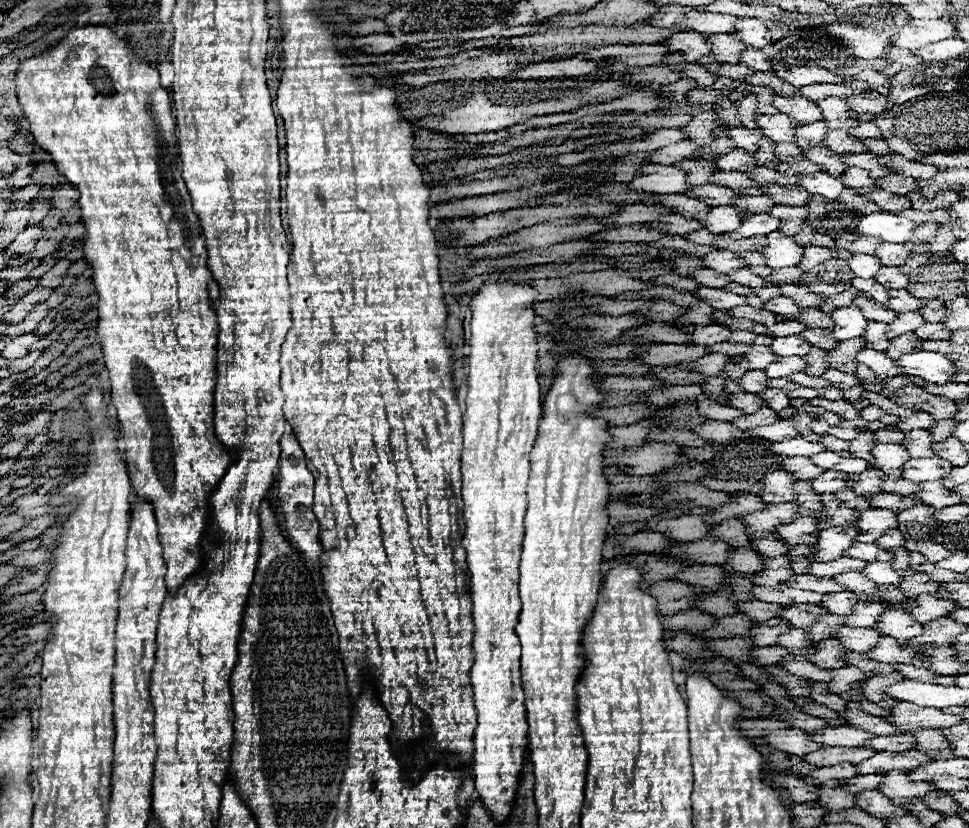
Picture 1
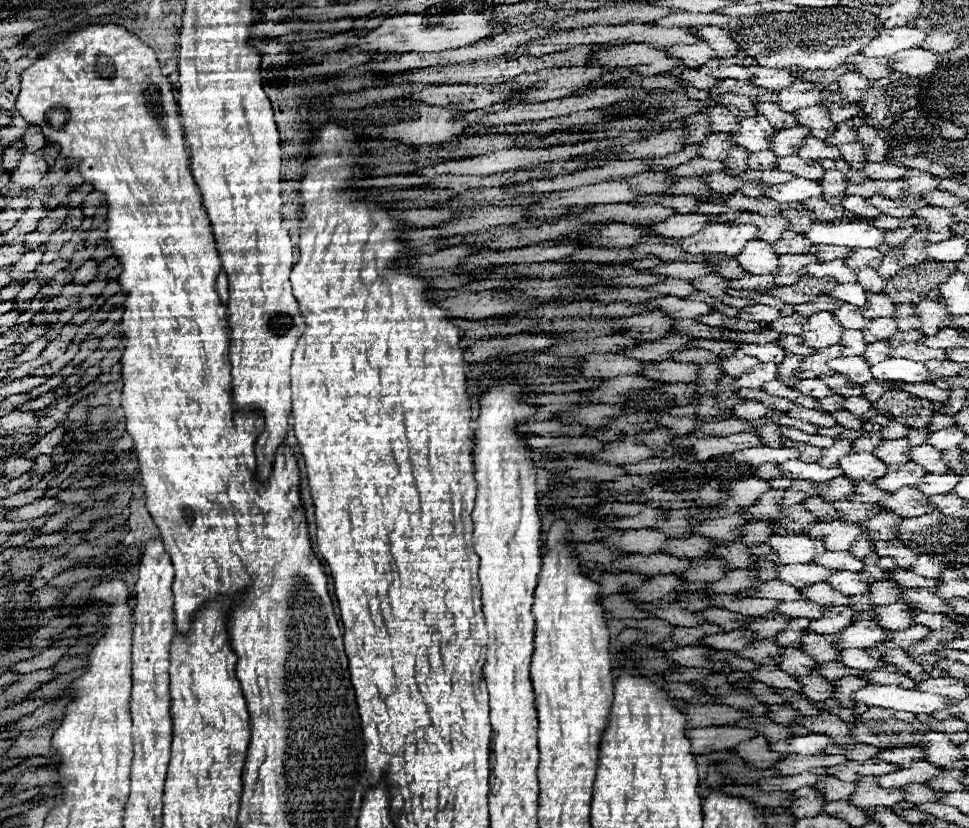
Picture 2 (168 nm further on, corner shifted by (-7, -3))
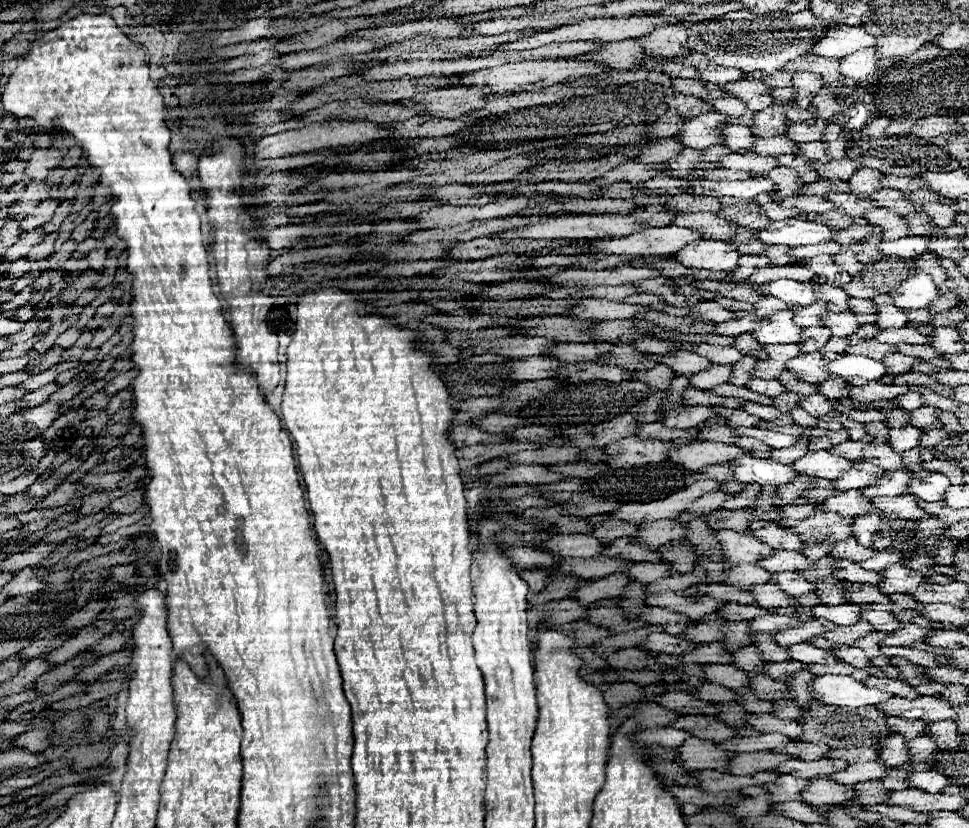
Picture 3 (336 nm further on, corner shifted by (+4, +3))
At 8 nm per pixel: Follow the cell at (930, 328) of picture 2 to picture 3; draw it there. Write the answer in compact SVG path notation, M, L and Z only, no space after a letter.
M878 294L874 298L874 304L878 306L878 326L880 328L902 328L908 324L908 314L894 304L894 300L888 294Z

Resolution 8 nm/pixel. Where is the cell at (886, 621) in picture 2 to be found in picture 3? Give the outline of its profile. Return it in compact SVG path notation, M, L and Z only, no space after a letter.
M818 604L812 608L812 614L816 618L826 618L830 622L836 622L840 626L852 626L860 620L860 614L866 610L864 604L838 604L838 606L824 606L824 604Z

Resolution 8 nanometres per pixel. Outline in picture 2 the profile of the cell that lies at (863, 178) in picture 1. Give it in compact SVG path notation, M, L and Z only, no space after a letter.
M825 170L825 174L817 180L823 186L823 196L825 198L841 198L845 196L845 188L849 186L845 176L837 170Z

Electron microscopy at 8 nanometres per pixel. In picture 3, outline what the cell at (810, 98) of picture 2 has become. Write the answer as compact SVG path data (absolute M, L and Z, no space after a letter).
M744 78L744 80L730 82L724 86L724 90L730 92L732 96L744 100L748 104L748 108L754 112L764 110L770 104L774 104L774 98L770 94L772 88L768 84L764 84L762 80L756 80L756 78Z

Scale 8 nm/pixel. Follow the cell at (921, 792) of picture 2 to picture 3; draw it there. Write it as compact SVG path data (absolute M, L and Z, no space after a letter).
M870 780L870 782L856 784L856 790L858 790L856 800L858 800L860 804L878 804L878 802L886 802L888 796L890 796L890 790L886 790L880 780Z

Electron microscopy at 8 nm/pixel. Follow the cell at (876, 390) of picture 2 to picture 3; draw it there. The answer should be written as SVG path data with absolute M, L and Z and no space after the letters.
M830 376L826 382L820 384L820 394L824 394L826 398L844 398L850 392L850 384L846 380L842 380L840 376Z

